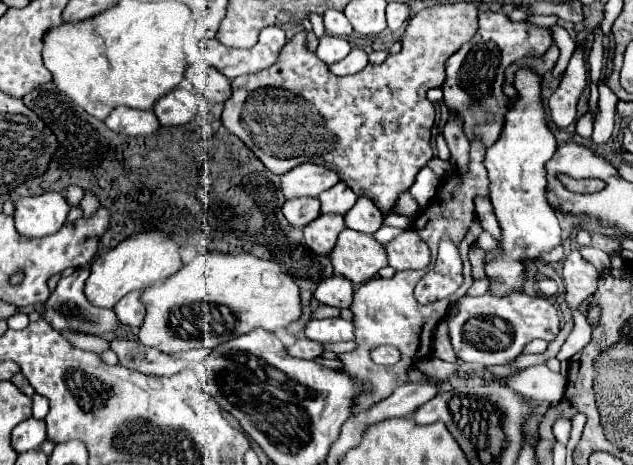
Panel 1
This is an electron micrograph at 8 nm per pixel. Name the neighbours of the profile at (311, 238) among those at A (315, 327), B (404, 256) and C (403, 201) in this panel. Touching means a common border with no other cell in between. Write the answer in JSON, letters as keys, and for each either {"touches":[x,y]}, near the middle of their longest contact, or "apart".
{"A":"apart","B":"apart","C":"apart"}

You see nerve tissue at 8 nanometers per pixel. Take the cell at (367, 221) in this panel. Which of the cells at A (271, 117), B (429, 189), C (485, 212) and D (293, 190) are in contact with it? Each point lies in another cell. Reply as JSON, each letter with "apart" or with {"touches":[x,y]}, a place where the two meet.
{"A":{"touches":[374,204]},"B":"apart","C":"apart","D":"apart"}

